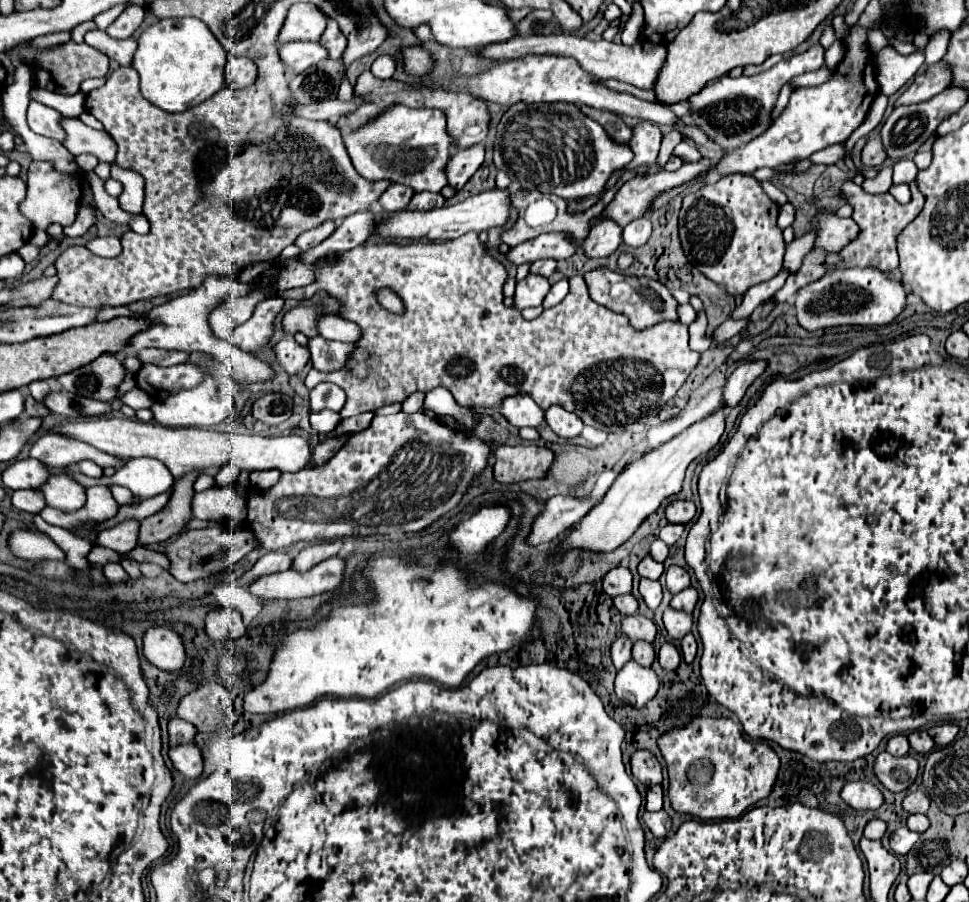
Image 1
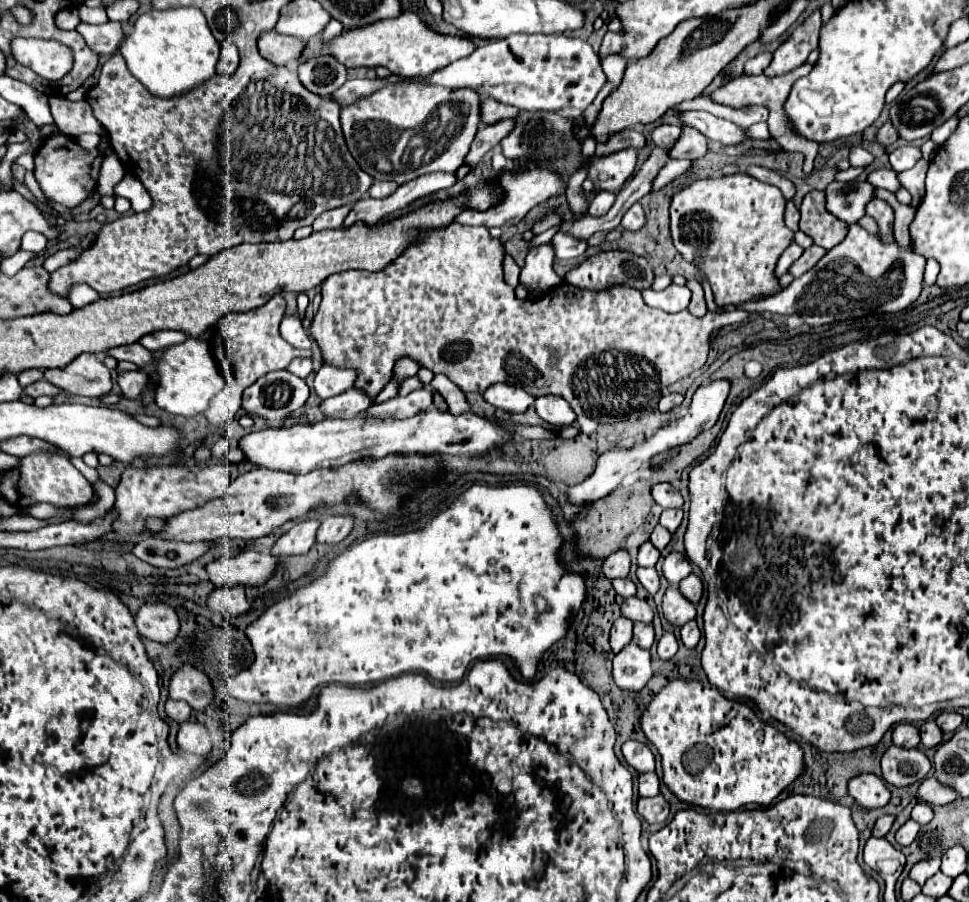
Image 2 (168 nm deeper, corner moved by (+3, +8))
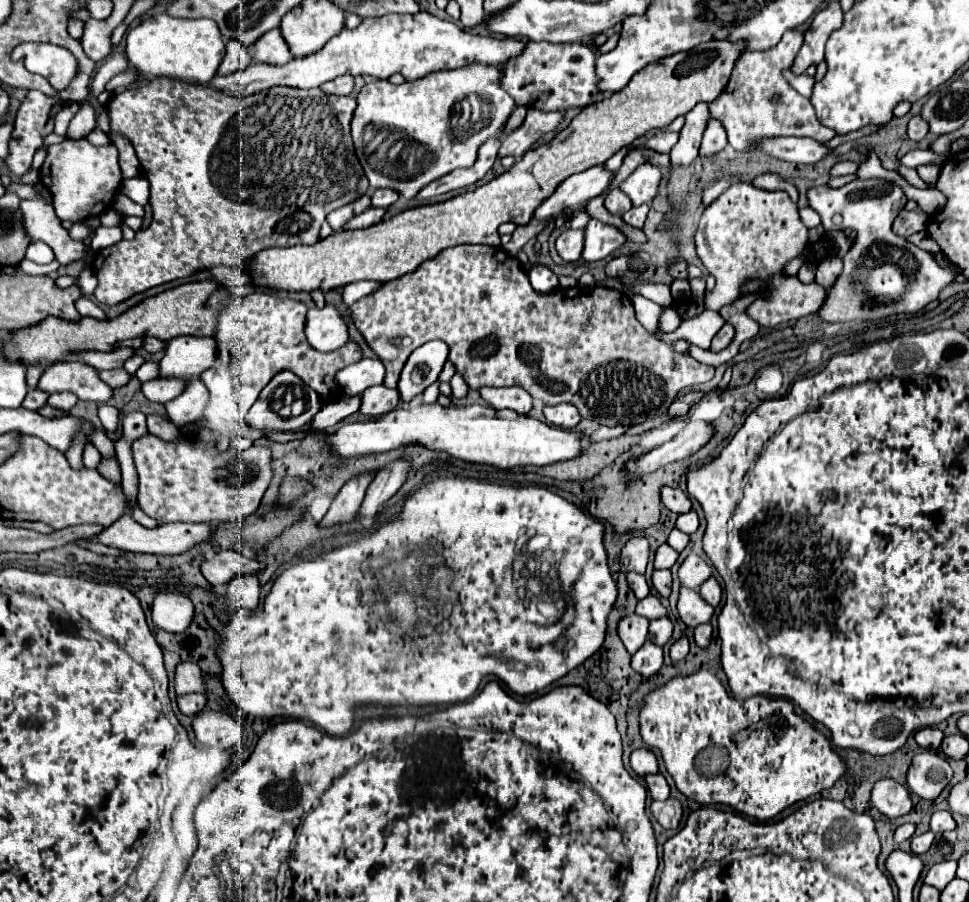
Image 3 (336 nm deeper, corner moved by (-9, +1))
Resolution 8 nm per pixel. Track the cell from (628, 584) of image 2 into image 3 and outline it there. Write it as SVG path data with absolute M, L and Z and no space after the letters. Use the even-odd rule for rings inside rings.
M628 573L628 575L626 575L626 579L628 579L628 585L630 585L630 589L634 591L636 599L644 599L644 597L648 597L650 589L648 589L648 583L646 583L644 575L638 575L638 573Z

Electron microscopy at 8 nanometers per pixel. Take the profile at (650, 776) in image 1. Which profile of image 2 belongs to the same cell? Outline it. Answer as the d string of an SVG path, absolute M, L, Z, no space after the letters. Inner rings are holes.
M628 740L622 744L622 754L626 758L626 762L636 770L636 772L652 772L654 770L654 754L650 752L650 748L642 742L636 740Z

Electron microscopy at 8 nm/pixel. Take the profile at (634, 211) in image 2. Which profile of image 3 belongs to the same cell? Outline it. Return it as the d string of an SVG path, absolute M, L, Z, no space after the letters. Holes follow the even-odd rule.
M640 205L640 207L632 207L628 213L622 215L622 219L632 225L632 227L638 227L642 229L644 227L644 221L646 221L646 215L648 215L648 205Z

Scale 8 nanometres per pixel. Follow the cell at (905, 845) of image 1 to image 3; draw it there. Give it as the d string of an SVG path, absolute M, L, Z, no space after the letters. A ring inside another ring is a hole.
M932 831L912 837L912 845L910 845L910 847L912 847L912 853L916 853L916 855L922 855L922 853L926 853L926 851L930 849L932 841L934 841L934 833L932 833Z

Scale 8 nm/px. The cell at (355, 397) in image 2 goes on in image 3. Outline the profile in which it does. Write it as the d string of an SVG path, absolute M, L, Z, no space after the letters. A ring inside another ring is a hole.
M376 385L362 393L360 413L368 415L368 417L380 417L380 415L396 409L398 401L400 401L398 389L388 389L384 385Z

